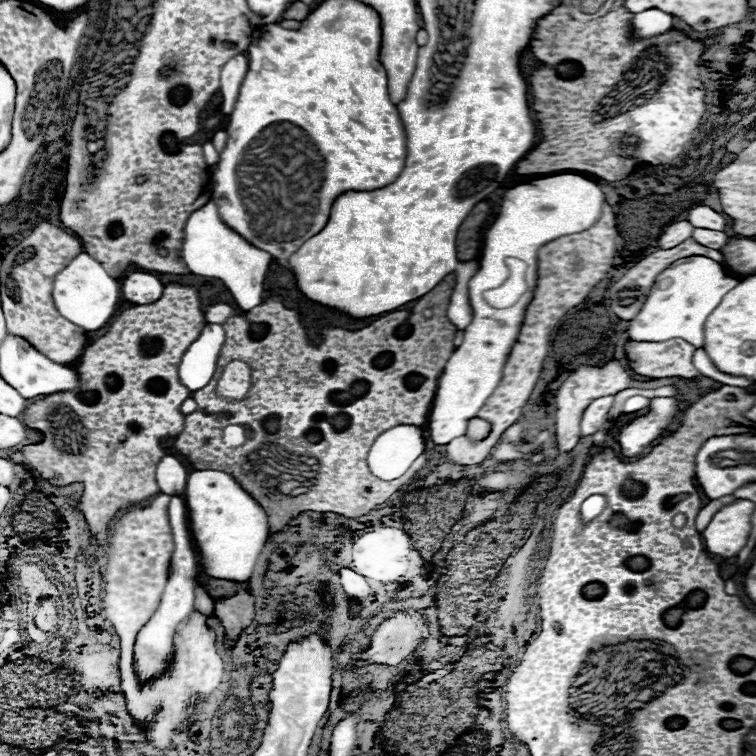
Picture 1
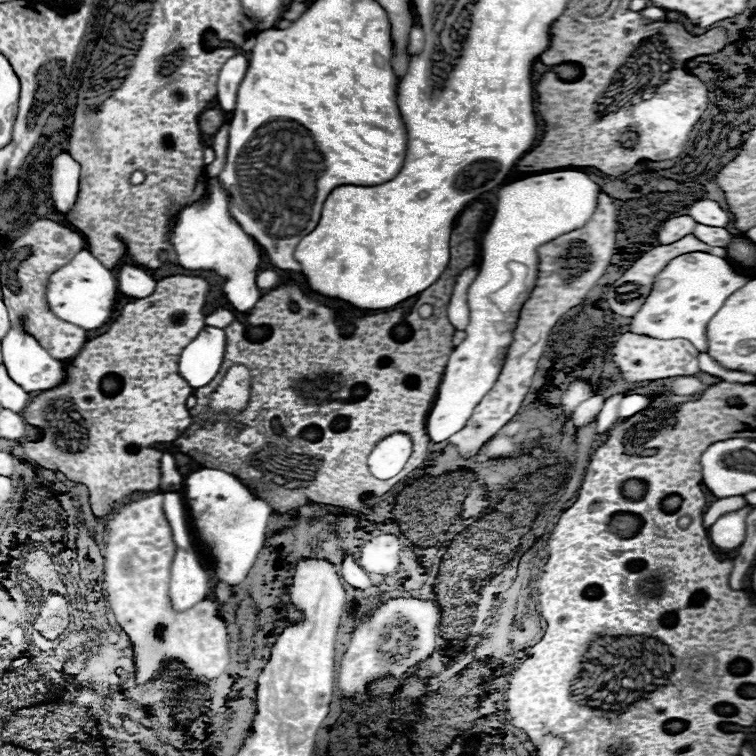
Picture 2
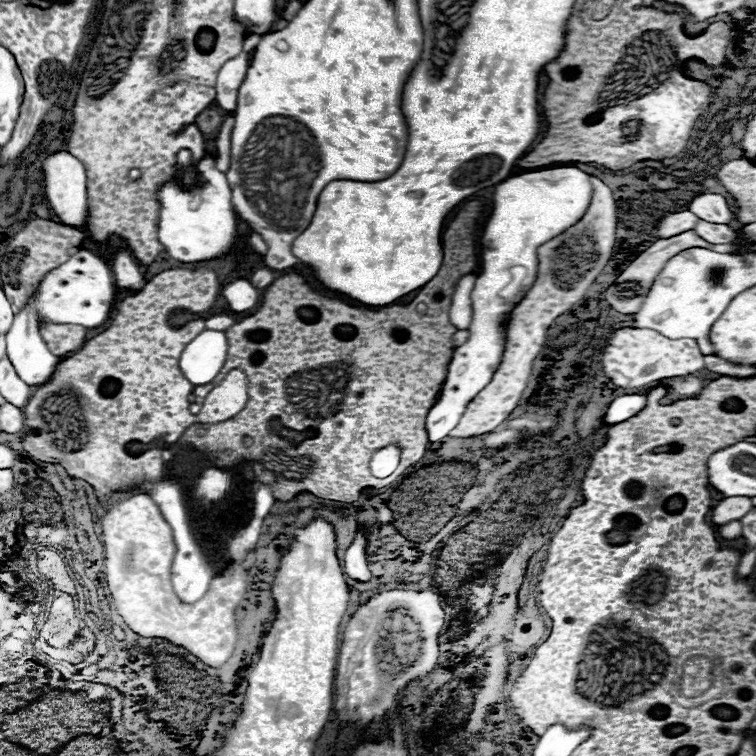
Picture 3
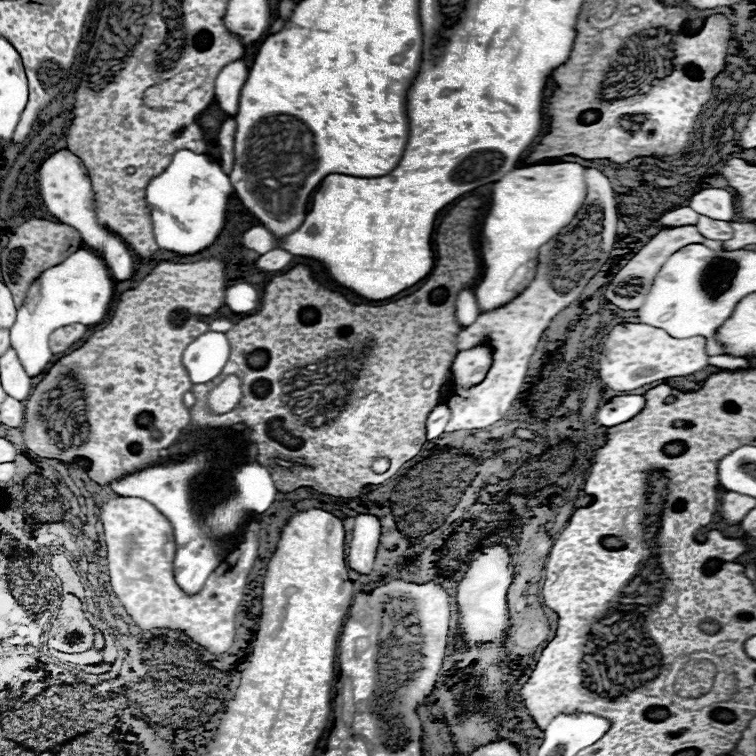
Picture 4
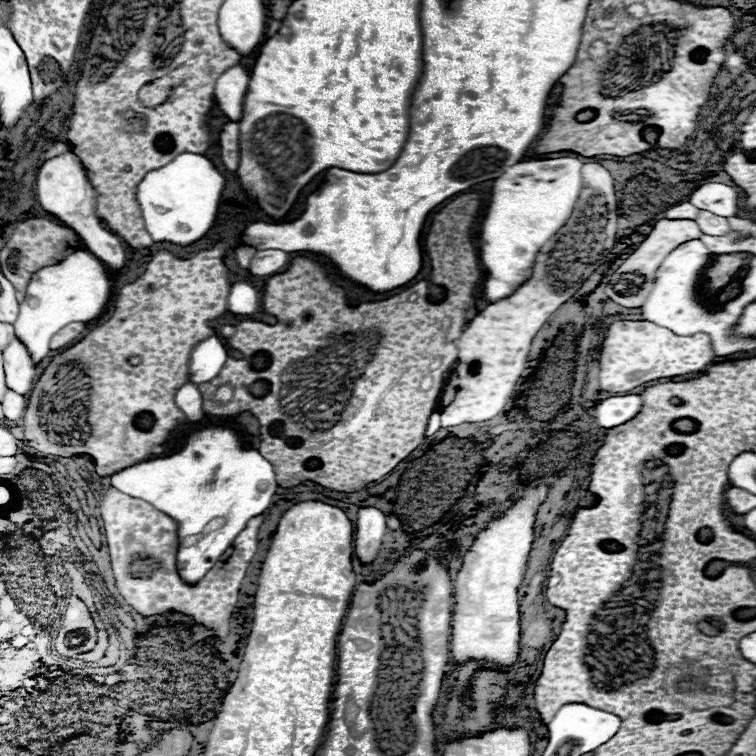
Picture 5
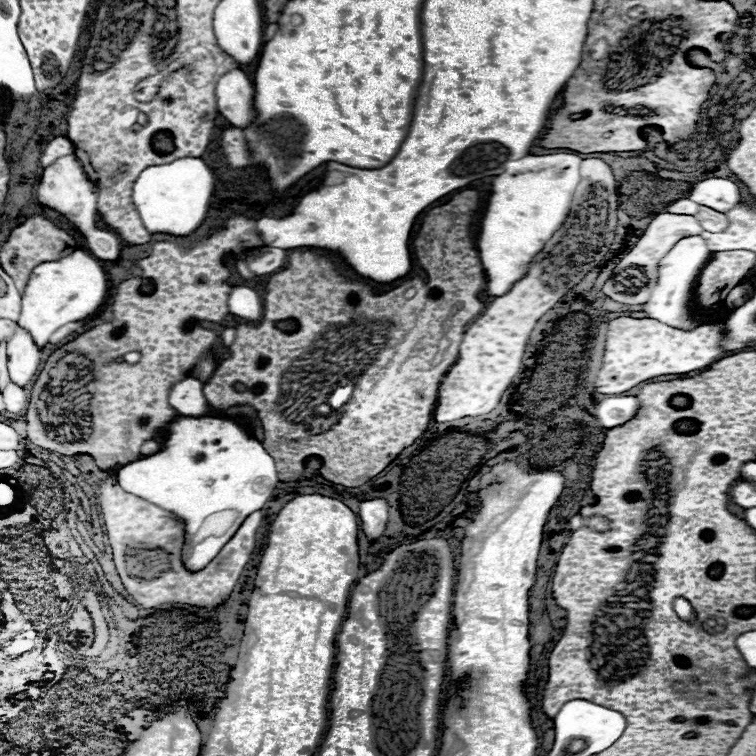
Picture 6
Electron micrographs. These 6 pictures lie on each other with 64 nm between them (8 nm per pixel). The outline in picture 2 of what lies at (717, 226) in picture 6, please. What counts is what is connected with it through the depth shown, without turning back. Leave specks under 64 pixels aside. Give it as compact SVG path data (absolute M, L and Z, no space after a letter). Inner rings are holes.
M696 224L696 230L694 230L694 236L702 242L706 242L708 246L726 246L732 242L732 234L724 228L710 228L710 226L702 226L702 224Z

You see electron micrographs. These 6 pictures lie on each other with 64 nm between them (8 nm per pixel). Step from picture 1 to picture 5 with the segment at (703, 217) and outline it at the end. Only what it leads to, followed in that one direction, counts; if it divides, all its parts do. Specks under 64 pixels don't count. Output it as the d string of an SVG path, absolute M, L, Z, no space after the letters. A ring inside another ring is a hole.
M716 182L702 184L690 194L690 202L700 210L724 218L736 216L738 212L738 192L726 184L716 184Z

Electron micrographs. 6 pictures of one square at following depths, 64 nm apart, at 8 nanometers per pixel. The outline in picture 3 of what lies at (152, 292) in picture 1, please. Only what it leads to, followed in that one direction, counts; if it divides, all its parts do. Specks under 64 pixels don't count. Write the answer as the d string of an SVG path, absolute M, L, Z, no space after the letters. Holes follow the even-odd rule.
M116 248L112 256L112 272L116 278L116 284L126 290L142 290L146 286L146 278L138 266L138 262L132 258L132 254L126 248Z

